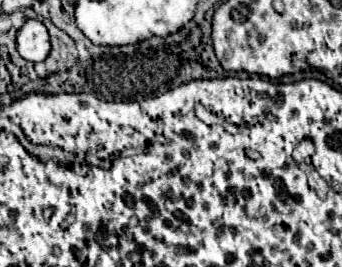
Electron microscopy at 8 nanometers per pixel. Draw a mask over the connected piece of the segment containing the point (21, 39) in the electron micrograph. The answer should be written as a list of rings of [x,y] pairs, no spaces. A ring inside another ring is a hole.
[[[27,20],[17,34],[17,50],[29,62],[43,62],[49,56],[49,32],[39,20]]]

